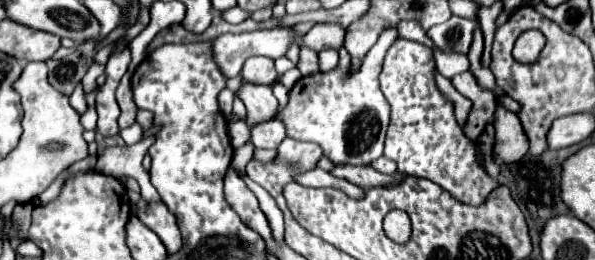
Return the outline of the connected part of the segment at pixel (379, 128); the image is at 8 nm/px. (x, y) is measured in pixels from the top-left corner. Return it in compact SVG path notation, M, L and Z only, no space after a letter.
M401 21L397 29L388 27L383 31L383 37L379 37L363 57L357 73L351 73L351 55L343 49L339 51L341 63L335 71L301 77L289 93L289 105L279 113L279 119L285 121L287 135L299 141L317 143L323 149L323 155L333 163L369 165L379 157L379 151L383 151L383 139L389 125L389 103L379 89L379 73L383 69L385 53L398 36L421 41L421 45L432 48L433 43L429 43L425 35L427 33L417 25L417 21Z

